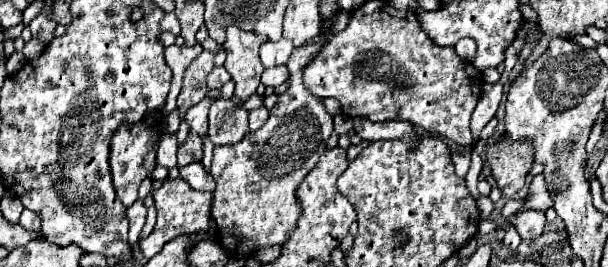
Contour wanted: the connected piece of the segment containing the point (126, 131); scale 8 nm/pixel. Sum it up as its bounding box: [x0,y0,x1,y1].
[110,121,162,207]

